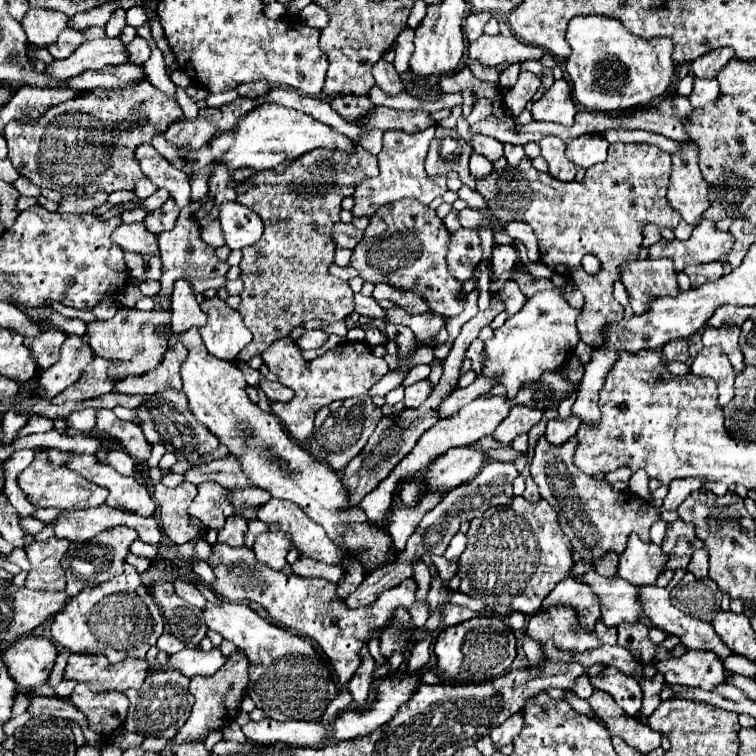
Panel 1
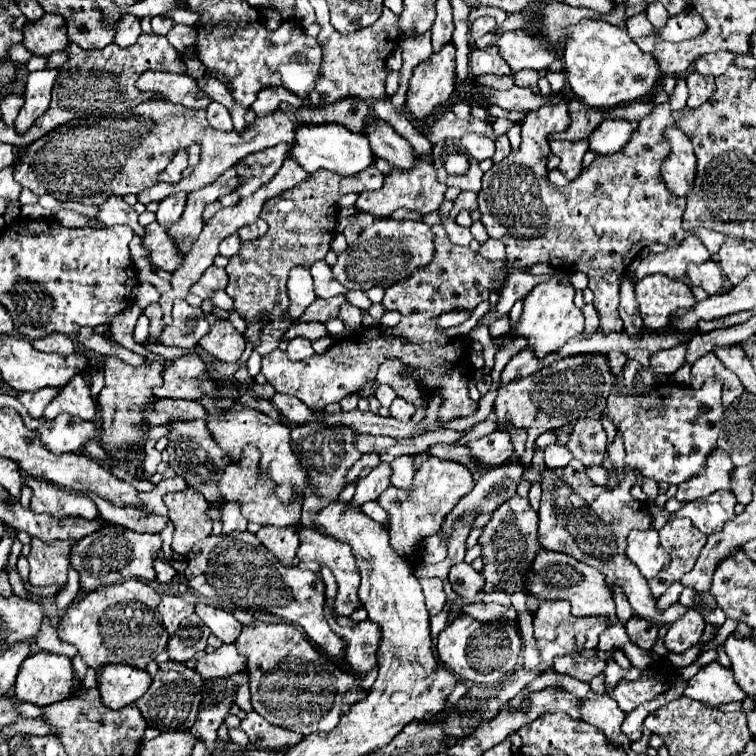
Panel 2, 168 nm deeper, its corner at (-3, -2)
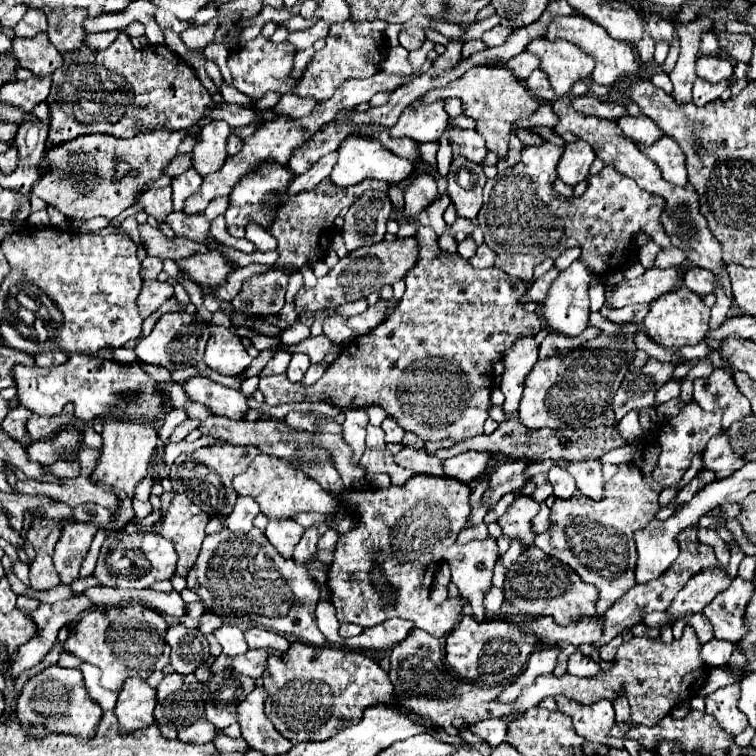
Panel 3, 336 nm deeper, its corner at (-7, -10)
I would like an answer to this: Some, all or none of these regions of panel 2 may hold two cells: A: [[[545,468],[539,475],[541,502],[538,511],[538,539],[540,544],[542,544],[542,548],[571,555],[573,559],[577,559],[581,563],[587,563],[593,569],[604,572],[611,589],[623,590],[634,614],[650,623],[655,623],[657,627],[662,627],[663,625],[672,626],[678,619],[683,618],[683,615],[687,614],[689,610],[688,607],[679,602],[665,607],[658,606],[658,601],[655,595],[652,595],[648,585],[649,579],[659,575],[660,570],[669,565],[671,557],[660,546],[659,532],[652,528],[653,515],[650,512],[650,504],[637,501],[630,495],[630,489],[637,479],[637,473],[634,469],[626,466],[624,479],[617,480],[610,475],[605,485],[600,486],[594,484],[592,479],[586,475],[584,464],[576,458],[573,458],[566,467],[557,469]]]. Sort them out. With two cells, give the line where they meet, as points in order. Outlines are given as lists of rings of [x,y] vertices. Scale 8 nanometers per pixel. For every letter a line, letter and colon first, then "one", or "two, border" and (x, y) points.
A: two, border (651, 528), (646, 530), (633, 529), (627, 535), (625, 549), (627, 558), (647, 580)

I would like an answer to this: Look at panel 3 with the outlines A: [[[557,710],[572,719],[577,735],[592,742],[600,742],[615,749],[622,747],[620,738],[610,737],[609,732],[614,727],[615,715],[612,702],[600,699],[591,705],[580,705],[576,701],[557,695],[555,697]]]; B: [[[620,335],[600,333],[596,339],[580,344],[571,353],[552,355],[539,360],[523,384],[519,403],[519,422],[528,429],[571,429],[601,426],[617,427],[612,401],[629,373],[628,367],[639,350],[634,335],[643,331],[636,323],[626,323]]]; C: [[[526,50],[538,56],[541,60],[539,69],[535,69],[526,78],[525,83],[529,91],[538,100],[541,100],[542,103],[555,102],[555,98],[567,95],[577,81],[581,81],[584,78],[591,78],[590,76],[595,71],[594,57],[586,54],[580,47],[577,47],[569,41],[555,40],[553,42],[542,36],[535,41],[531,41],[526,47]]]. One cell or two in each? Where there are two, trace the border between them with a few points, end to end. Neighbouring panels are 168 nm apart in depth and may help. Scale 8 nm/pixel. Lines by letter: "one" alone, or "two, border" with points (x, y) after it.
A: one
B: one
C: two, border (539, 69), (549, 80), (555, 97)

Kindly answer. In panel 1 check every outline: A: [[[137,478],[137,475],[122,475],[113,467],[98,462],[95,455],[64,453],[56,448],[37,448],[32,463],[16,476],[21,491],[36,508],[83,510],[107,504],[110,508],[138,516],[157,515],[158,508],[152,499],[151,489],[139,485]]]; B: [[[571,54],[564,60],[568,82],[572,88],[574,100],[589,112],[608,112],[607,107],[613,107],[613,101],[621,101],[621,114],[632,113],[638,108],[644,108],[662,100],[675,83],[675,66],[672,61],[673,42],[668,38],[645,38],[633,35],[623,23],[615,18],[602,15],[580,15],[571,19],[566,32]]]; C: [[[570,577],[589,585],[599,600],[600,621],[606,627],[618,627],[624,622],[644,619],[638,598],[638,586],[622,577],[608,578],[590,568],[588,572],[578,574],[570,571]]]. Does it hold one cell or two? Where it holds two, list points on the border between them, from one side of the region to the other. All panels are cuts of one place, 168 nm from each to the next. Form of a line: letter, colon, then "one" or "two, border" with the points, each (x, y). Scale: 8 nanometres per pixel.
A: two, border (47, 449), (47, 457), (54, 465), (67, 466), (103, 487), (107, 491), (105, 503)
B: one
C: one

